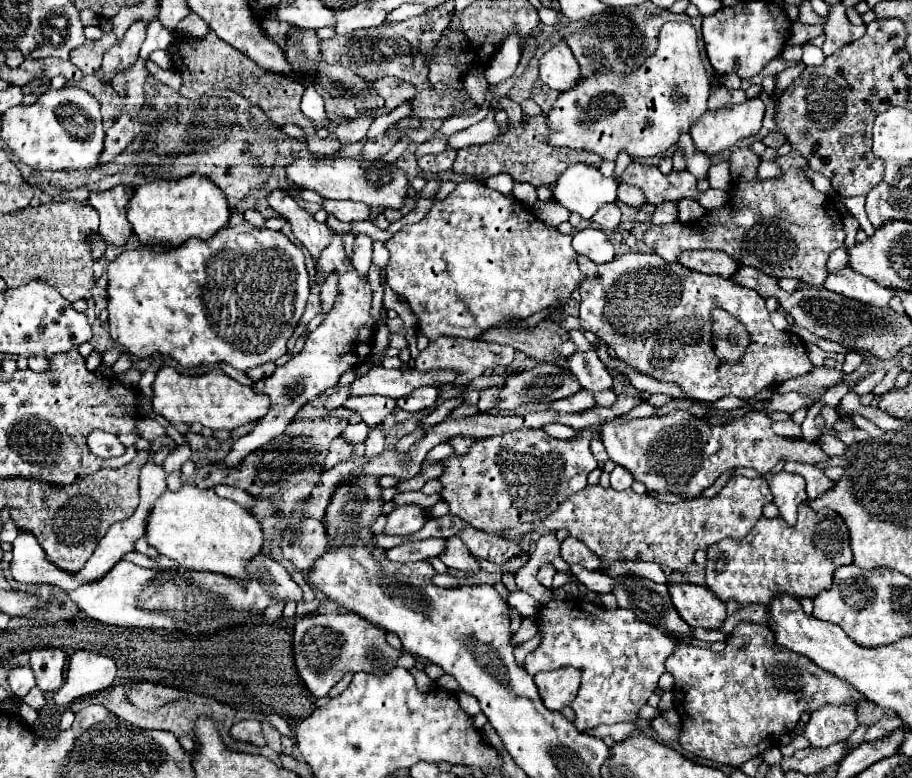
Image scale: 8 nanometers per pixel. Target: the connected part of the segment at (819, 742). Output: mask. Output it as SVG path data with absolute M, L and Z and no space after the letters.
M824 705L810 715L804 735L812 747L828 747L838 741L846 741L856 729L856 707L854 705Z

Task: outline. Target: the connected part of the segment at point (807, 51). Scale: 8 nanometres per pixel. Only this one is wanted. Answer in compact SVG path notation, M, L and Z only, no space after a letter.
M804 43L802 49L804 49L802 61L804 61L806 65L820 65L820 63L824 63L826 57L824 57L824 53L822 53L820 47L814 47L814 45L810 45L810 43Z

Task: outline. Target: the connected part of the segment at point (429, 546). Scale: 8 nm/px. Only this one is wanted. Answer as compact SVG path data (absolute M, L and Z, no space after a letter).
M424 539L424 541L408 541L398 547L392 547L386 551L390 561L424 561L438 557L444 549L446 539Z

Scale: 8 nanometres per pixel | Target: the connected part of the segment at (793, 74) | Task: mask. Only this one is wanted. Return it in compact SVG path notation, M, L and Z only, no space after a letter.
M794 65L794 67L788 67L786 71L782 71L782 73L778 75L778 79L776 79L776 87L774 87L770 99L778 99L778 97L782 95L782 91L784 91L784 89L802 73L804 67L806 67L806 65Z

